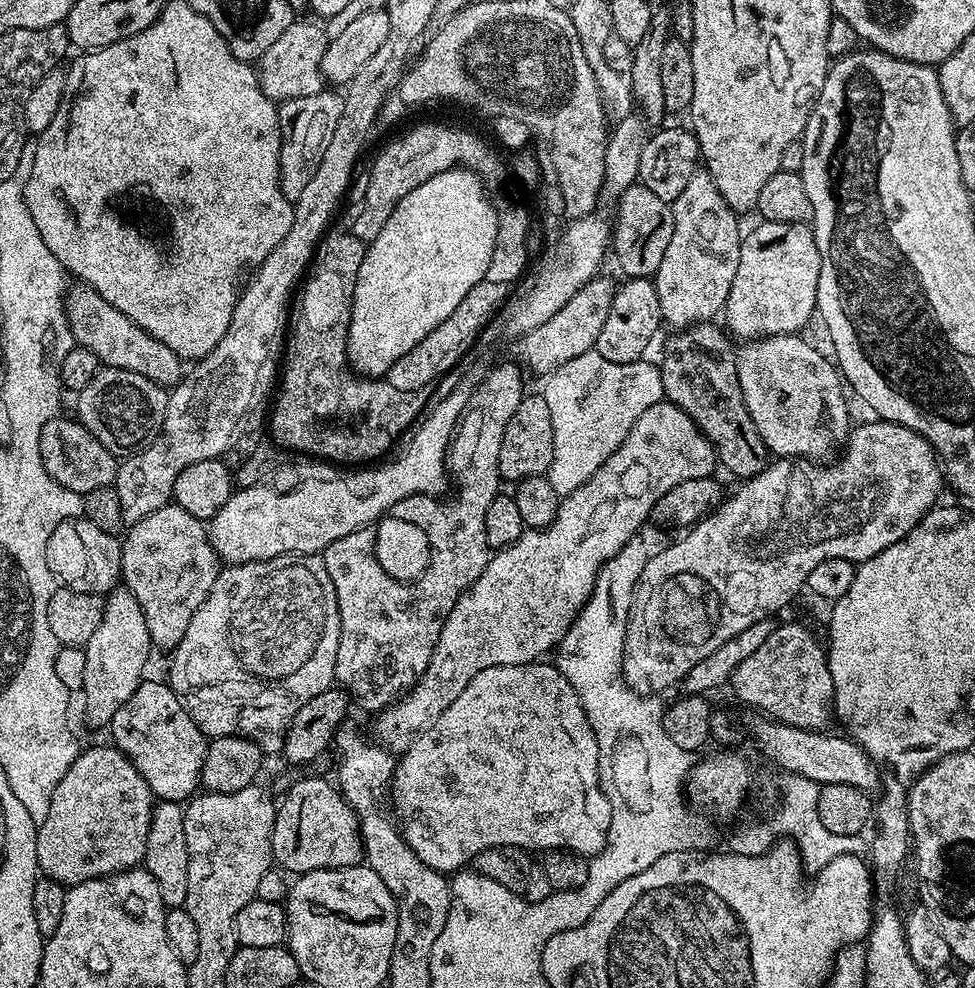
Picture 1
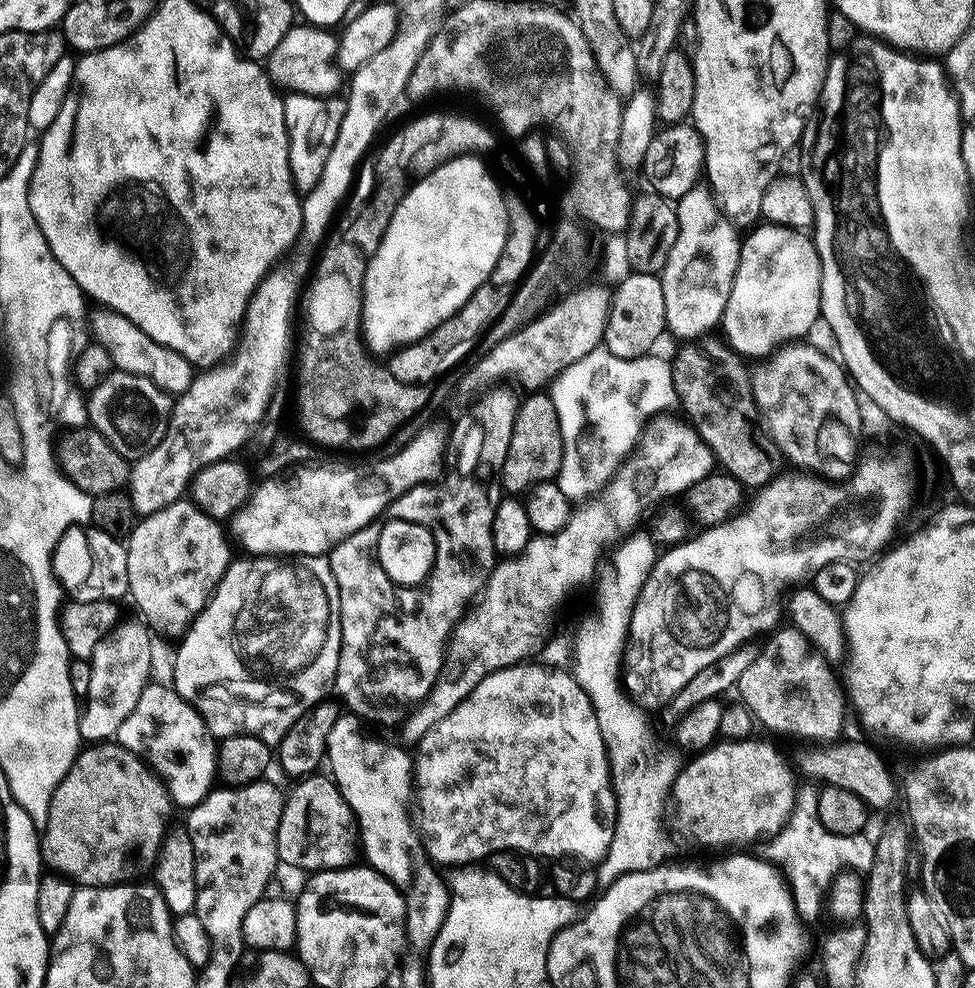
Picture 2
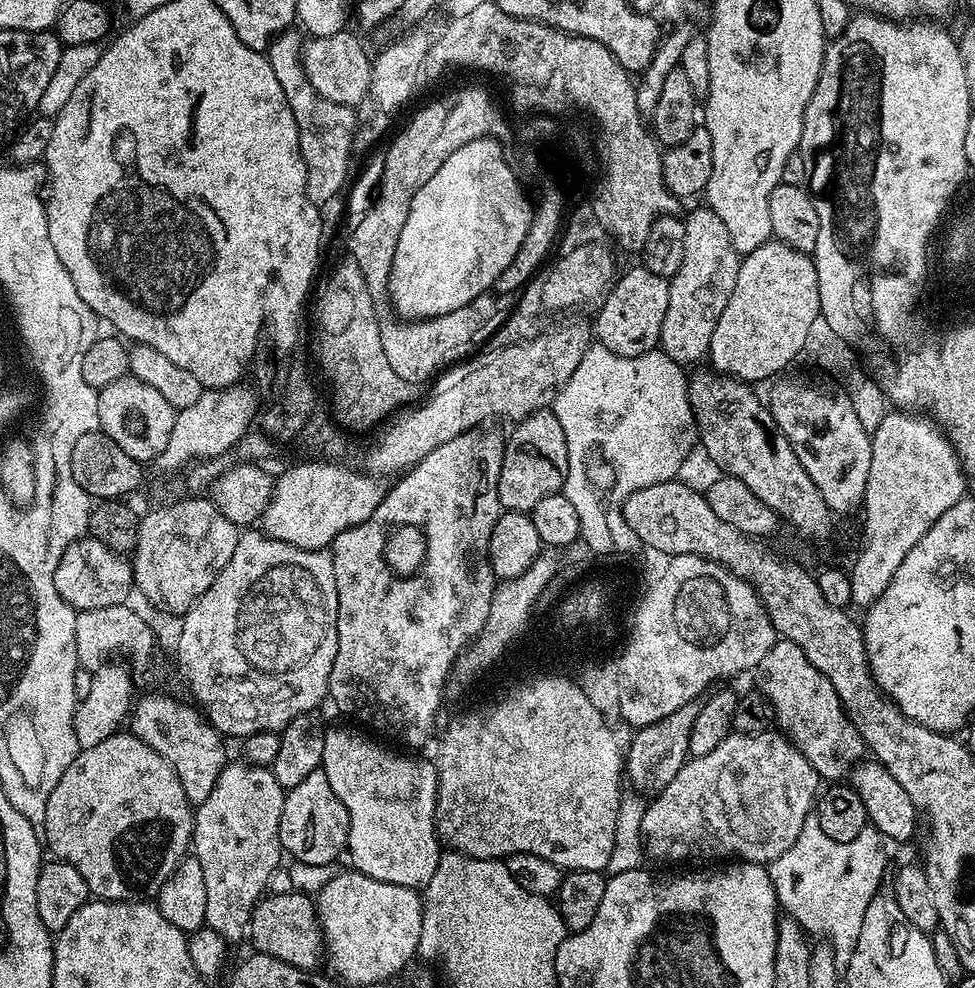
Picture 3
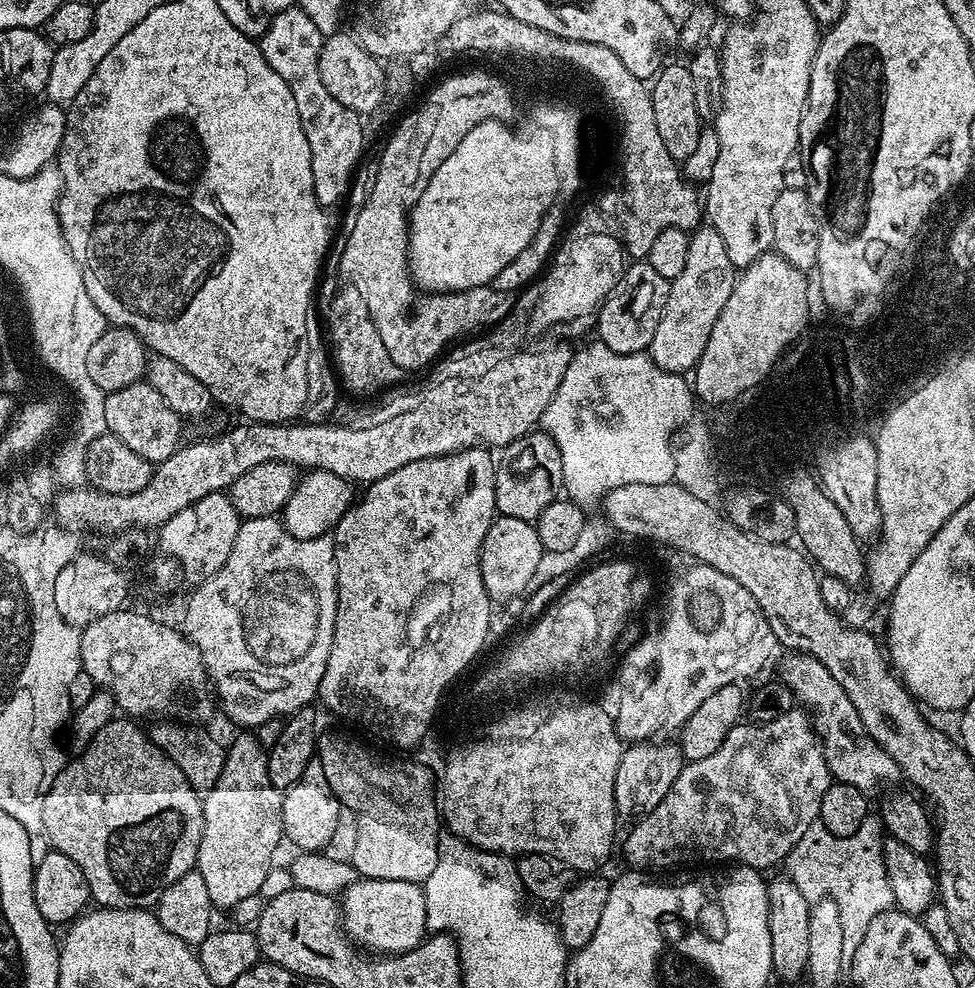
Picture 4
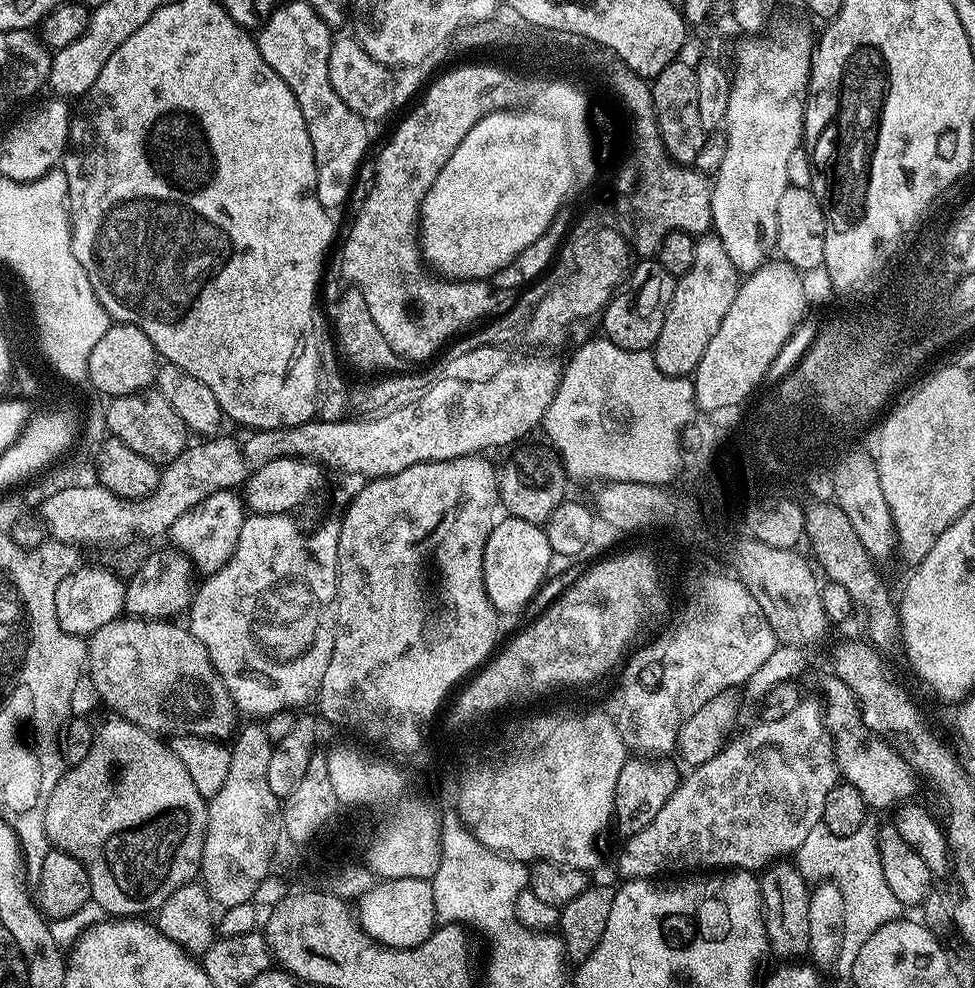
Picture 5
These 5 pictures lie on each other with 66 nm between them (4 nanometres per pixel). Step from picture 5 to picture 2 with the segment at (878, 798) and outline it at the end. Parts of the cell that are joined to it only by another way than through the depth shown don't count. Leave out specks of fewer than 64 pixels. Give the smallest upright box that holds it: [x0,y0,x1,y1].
[738,627,846,746]

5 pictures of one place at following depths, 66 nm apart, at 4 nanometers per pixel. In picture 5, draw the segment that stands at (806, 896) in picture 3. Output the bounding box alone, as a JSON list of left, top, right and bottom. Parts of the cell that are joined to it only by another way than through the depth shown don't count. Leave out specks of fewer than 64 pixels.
[794,818,902,962]

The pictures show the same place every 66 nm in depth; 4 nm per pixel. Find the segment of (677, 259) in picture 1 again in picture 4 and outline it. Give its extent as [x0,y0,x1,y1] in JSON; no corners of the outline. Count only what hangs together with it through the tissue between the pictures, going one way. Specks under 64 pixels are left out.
[647,226,738,374]

